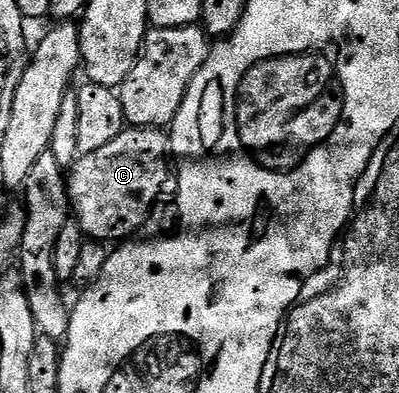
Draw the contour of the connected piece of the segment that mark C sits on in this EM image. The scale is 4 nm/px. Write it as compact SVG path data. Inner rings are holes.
M127 128L104 148L81 155L68 170L68 185L72 218L83 235L107 244L133 239L149 220L158 197L178 189L170 162L170 139L162 128Z

